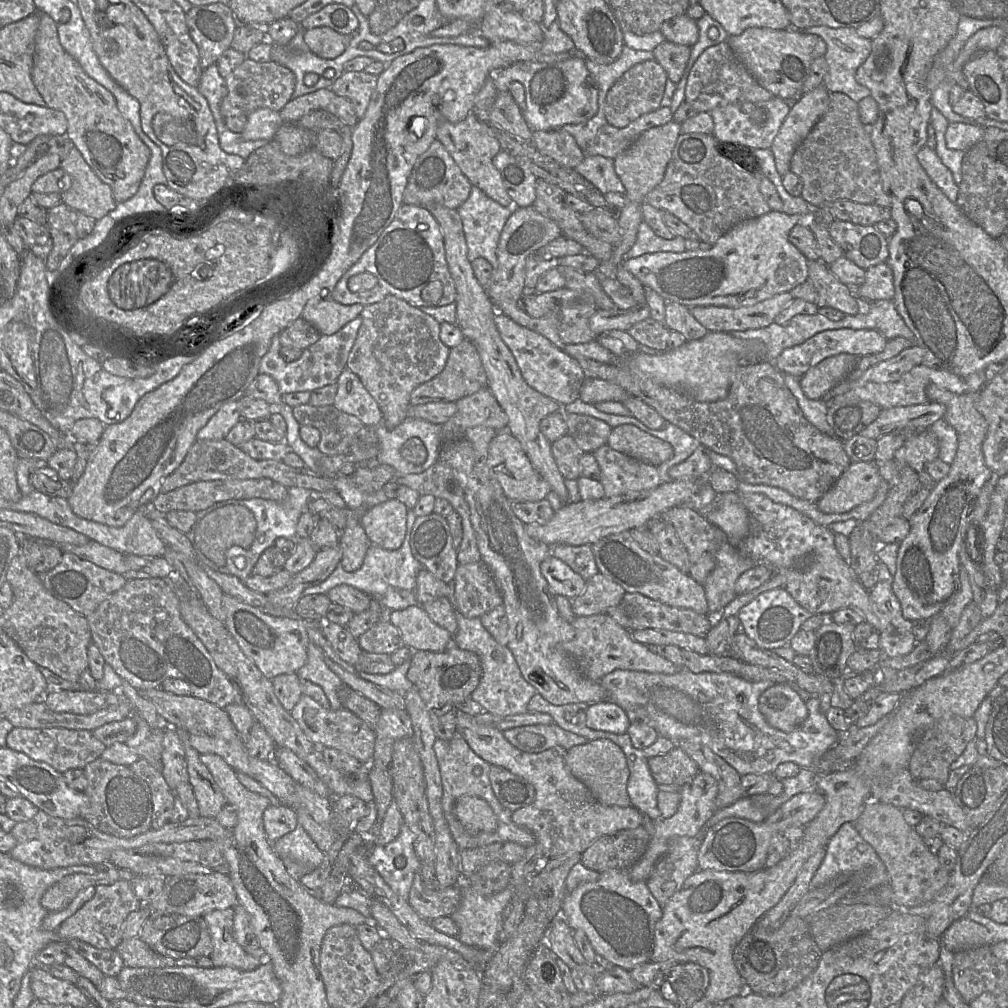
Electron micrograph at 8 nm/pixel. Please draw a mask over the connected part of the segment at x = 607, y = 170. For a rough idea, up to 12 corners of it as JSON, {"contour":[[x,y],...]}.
{"contour":[[585,156],[574,169],[602,194],[625,193],[611,158]]}

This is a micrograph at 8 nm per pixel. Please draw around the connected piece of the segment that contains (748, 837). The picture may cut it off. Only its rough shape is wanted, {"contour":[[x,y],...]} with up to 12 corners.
{"contour":[[811,789],[762,822],[737,817],[703,832],[698,869],[765,869],[773,837],[805,827],[824,804]]}

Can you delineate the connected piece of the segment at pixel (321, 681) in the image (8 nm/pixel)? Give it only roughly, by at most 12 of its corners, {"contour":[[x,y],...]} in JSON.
{"contour":[[307,645],[306,663],[296,673],[323,689],[331,709],[343,707],[344,684],[327,666],[322,651]]}

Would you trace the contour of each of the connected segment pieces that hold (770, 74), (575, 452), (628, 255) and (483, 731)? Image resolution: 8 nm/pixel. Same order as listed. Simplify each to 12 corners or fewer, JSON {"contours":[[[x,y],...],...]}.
{"contours":[[[751,27],[726,41],[773,96],[799,97],[827,48],[795,28]],[[566,434],[551,443],[564,479],[580,477],[582,449]],[[642,221],[623,260],[647,253],[684,252],[686,239],[664,239]],[[457,711],[457,731],[490,765],[529,781],[511,819],[550,859],[643,825],[603,805],[562,747],[528,753]]]}

